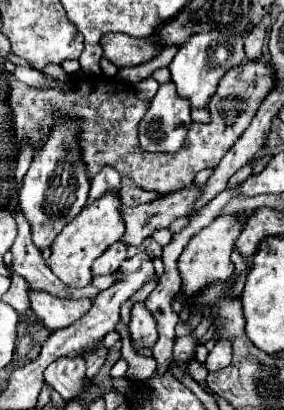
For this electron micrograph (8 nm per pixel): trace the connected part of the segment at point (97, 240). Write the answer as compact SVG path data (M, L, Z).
M106 191L100 199L96 199L92 205L86 205L68 225L62 229L62 235L56 237L52 243L52 255L48 259L48 265L52 273L64 281L68 287L86 287L92 279L92 263L96 257L104 253L106 247L110 247L114 241L122 239L122 231L126 231L126 223L122 219L122 201L118 191Z

